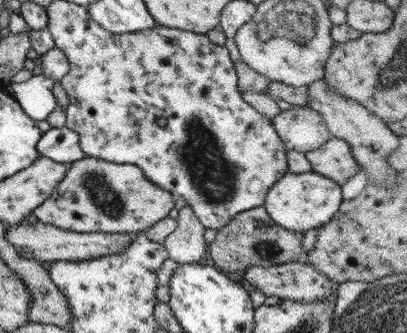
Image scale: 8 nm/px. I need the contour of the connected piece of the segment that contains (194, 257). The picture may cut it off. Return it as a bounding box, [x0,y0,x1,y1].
[162,204,208,264]

